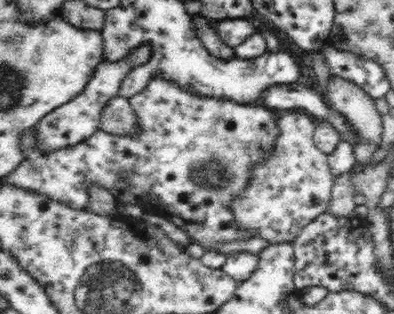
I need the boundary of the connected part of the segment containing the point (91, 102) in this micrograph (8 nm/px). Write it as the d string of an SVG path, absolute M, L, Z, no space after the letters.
M141 46L129 54L129 58L118 61L101 60L96 69L89 77L84 88L64 102L57 108L52 109L45 116L36 121L36 125L31 129L33 138L33 153L47 154L61 148L74 147L75 144L82 143L89 136L95 134L100 129L102 110L106 107L111 98L119 97L123 80L131 72L132 66L142 65L148 61L150 47Z

